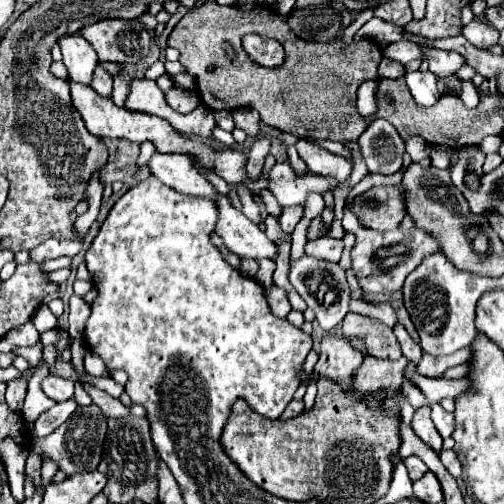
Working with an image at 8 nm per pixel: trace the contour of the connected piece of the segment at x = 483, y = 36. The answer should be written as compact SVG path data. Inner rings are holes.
M472 19L464 29L462 35L474 45L480 47L484 51L488 51L490 47L498 45L498 37L500 33L494 27L484 27L484 23L480 23L478 19Z

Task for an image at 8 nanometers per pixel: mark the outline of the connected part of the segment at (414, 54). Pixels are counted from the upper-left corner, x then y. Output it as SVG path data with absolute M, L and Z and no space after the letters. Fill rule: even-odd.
M408 41L388 45L388 47L384 49L384 55L386 55L386 57L390 57L390 59L400 61L402 65L406 65L406 63L408 63L408 61L412 61L412 59L422 59L420 51L416 51L416 47L412 47L412 43L408 43Z

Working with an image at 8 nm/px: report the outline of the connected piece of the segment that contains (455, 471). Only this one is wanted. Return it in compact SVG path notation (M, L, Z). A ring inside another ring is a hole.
M442 449L442 451L440 451L440 459L442 459L442 465L444 465L454 477L460 477L460 461L456 459L456 453L454 453L454 451Z

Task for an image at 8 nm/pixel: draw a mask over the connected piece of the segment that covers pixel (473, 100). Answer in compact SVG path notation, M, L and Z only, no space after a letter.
M462 81L460 98L467 108L475 108L479 103L479 96L476 87L471 81Z

